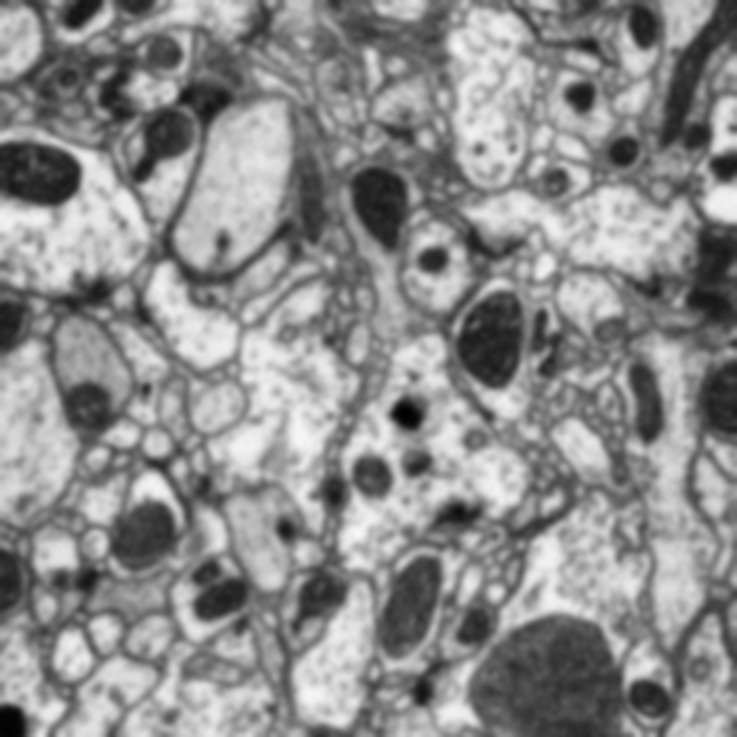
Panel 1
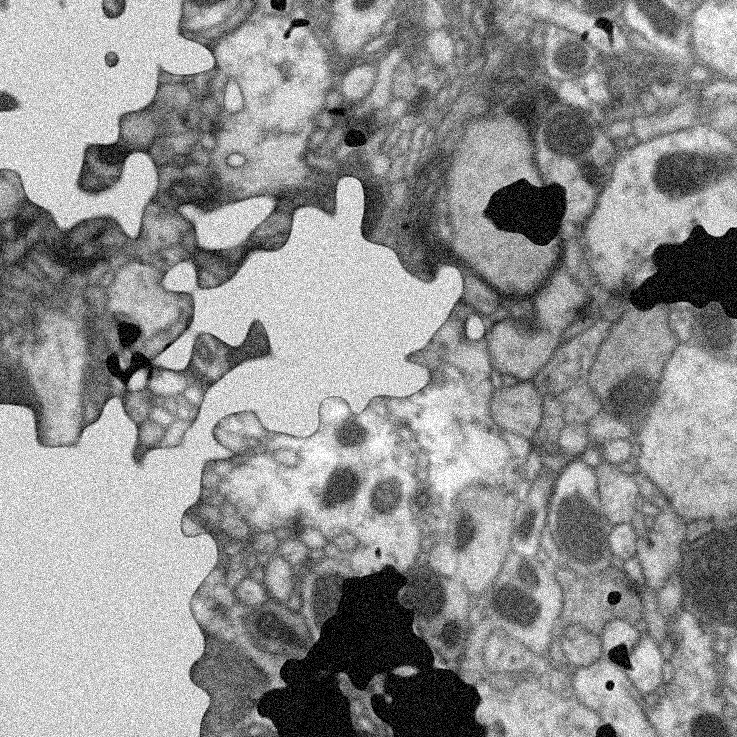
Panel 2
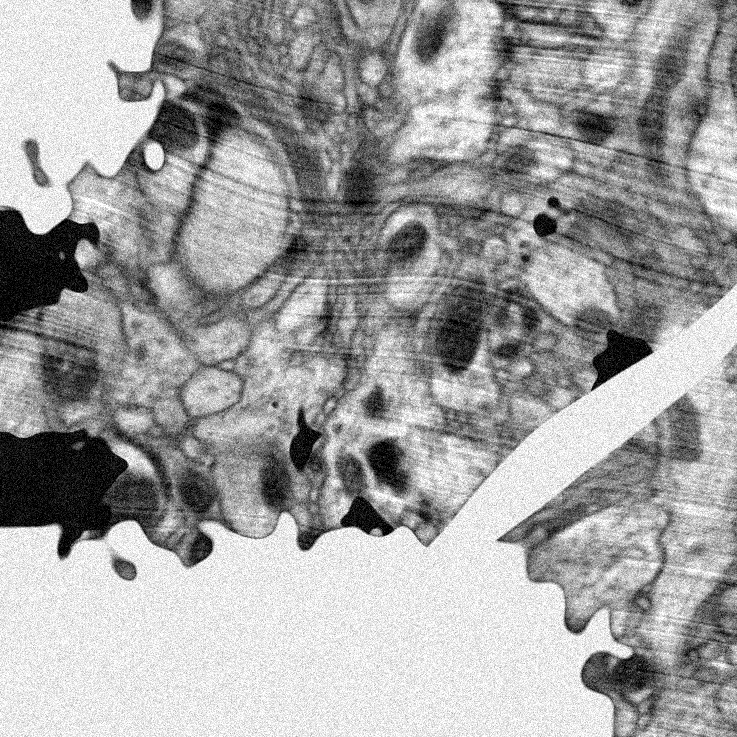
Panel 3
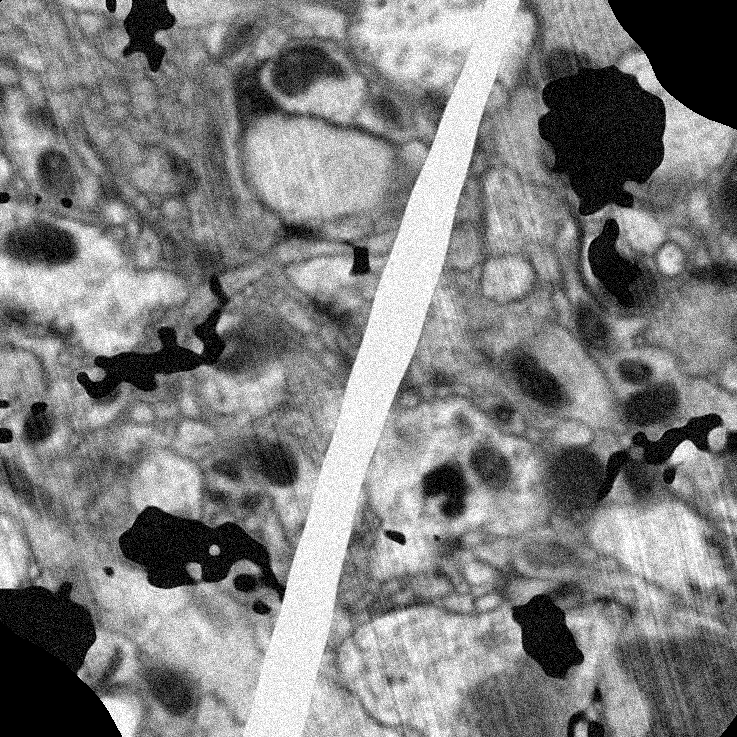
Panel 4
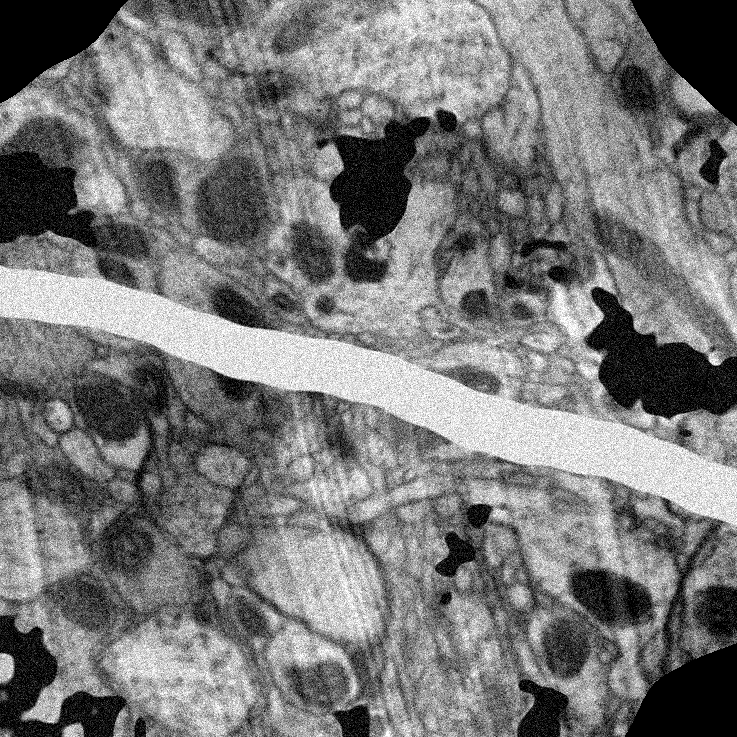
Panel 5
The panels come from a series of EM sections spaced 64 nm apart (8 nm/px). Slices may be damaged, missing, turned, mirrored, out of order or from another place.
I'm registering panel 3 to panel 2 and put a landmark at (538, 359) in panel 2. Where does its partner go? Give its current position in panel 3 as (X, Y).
(192, 345)

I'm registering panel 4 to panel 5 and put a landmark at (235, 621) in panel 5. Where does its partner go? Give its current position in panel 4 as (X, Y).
(401, 101)

